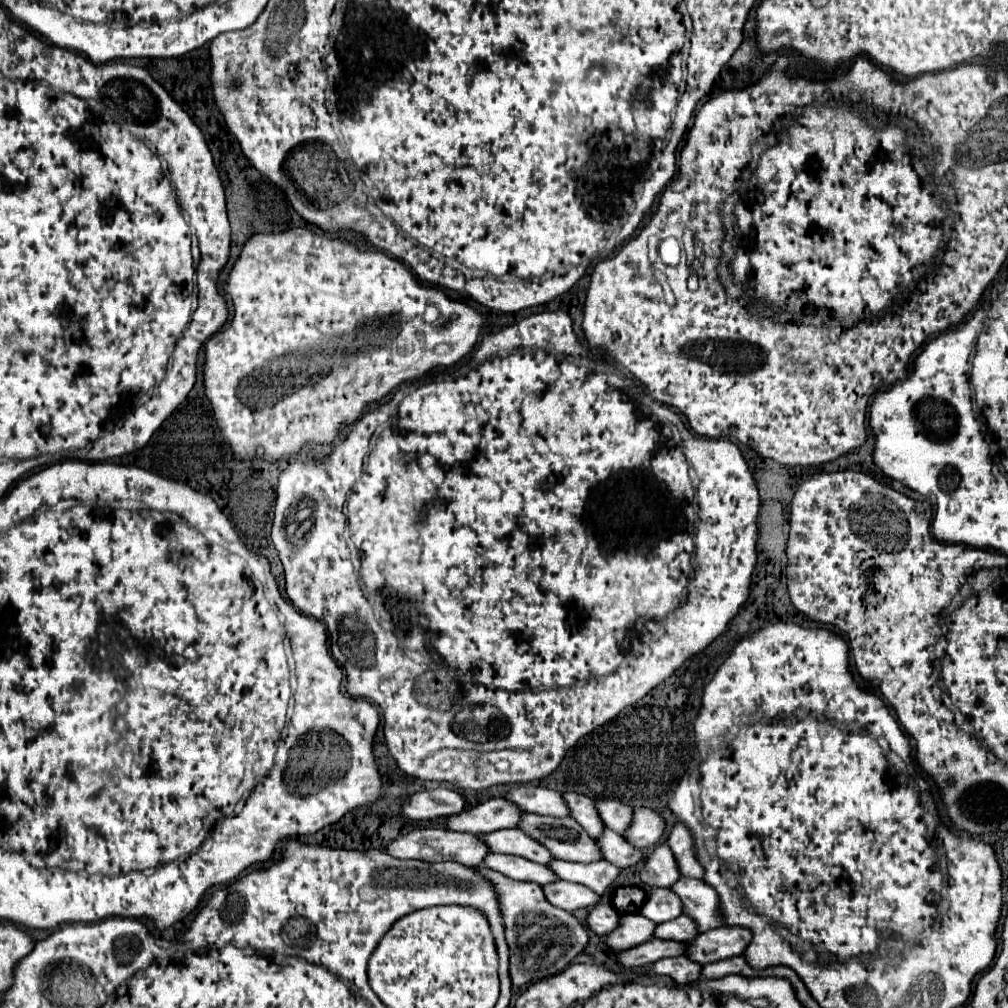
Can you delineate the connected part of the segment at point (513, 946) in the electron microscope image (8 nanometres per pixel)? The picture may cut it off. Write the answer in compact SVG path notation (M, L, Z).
M482 864L476 866L476 870L478 870L478 874L482 874L482 878L486 878L494 886L494 892L498 894L498 904L502 906L506 942L510 946L510 978L512 978L512 986L524 986L524 984L532 984L532 982L538 982L542 978L554 976L554 974L562 972L566 966L570 966L570 962L584 950L584 946L588 944L586 926L580 924L570 912L548 904L548 900L544 898L542 886L538 886L534 882L510 880L510 878L506 878L502 874L496 874L494 870L486 870Z

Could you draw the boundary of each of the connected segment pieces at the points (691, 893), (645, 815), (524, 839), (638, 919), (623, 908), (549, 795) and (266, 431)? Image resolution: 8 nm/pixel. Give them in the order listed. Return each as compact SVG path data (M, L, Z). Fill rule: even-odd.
M680 878L670 888L682 902L682 914L698 922L700 934L722 926L722 916L718 914L718 894L714 888L696 878Z
M636 808L634 822L630 822L630 830L626 830L626 834L622 836L636 848L648 848L660 842L664 828L664 820L654 810Z
M516 828L480 834L478 838L488 846L490 852L496 854L514 854L538 864L548 864L552 860L550 852L544 846L538 846L538 842L534 842L532 838L522 834L522 830Z
M624 914L620 916L618 928L614 928L610 934L602 936L604 944L612 950L628 950L632 946L638 946L652 938L656 924L640 914Z
M626 886L626 888L616 888L612 894L612 906L618 910L618 914L622 912L638 912L638 908L644 904L644 890L636 888L636 886Z
M532 784L516 786L510 792L506 792L502 798L518 806L522 812L534 812L534 814L554 816L554 818L570 816L562 794L556 790L542 788L542 786L532 786Z
M290 228L290 230L278 232L278 234L252 236L248 240L248 244L244 246L238 262L232 266L226 292L232 296L232 302L234 302L234 320L228 326L228 330L218 332L216 336L212 336L206 342L204 388L206 388L206 396L212 402L212 410L214 410L216 422L222 430L224 440L226 440L226 444L232 446L234 456L240 460L254 458L254 456L262 456L266 460L280 460L284 456L298 454L304 444L314 444L314 442L330 444L332 440L336 440L336 434L340 432L340 424L346 424L346 426L354 424L360 418L366 404L382 400L398 384L402 384L406 380L422 378L424 374L428 374L436 366L448 368L448 366L460 362L462 358L466 358L472 352L472 348L476 346L480 330L484 326L482 314L478 314L472 306L468 306L464 302L450 300L438 288L430 288L430 286L420 284L402 262L386 256L380 250L370 250L370 248L362 250L360 246L356 246L352 242L344 242L340 238L312 234L308 228ZM428 306L434 306L438 310L438 318L432 322L428 322L424 318ZM438 344L448 344L446 354L436 352Z

